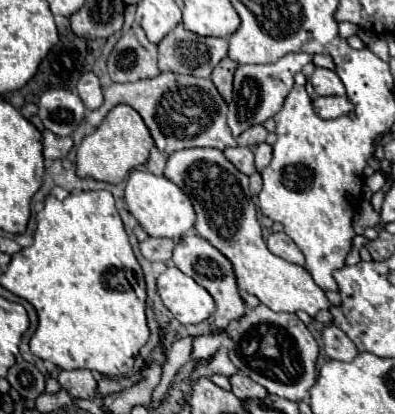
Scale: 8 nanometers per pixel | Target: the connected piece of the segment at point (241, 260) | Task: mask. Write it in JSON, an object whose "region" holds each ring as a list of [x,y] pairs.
{"region":[[[180,149],[180,151],[174,151],[168,157],[164,177],[174,181],[178,187],[182,187],[182,191],[190,197],[194,211],[196,211],[196,225],[194,227],[196,227],[198,235],[204,237],[212,247],[216,247],[224,257],[228,257],[228,261],[234,267],[234,275],[236,275],[240,289],[256,295],[260,299],[260,303],[264,303],[272,311],[286,311],[286,313],[306,311],[310,317],[314,317],[318,311],[330,307],[326,293],[312,281],[310,273],[302,265],[288,263],[288,261],[284,261],[284,259],[280,259],[268,251],[268,247],[262,239],[260,223],[256,219],[256,207],[250,199],[248,177],[244,173],[240,173],[224,157],[224,153],[220,149]]]}

